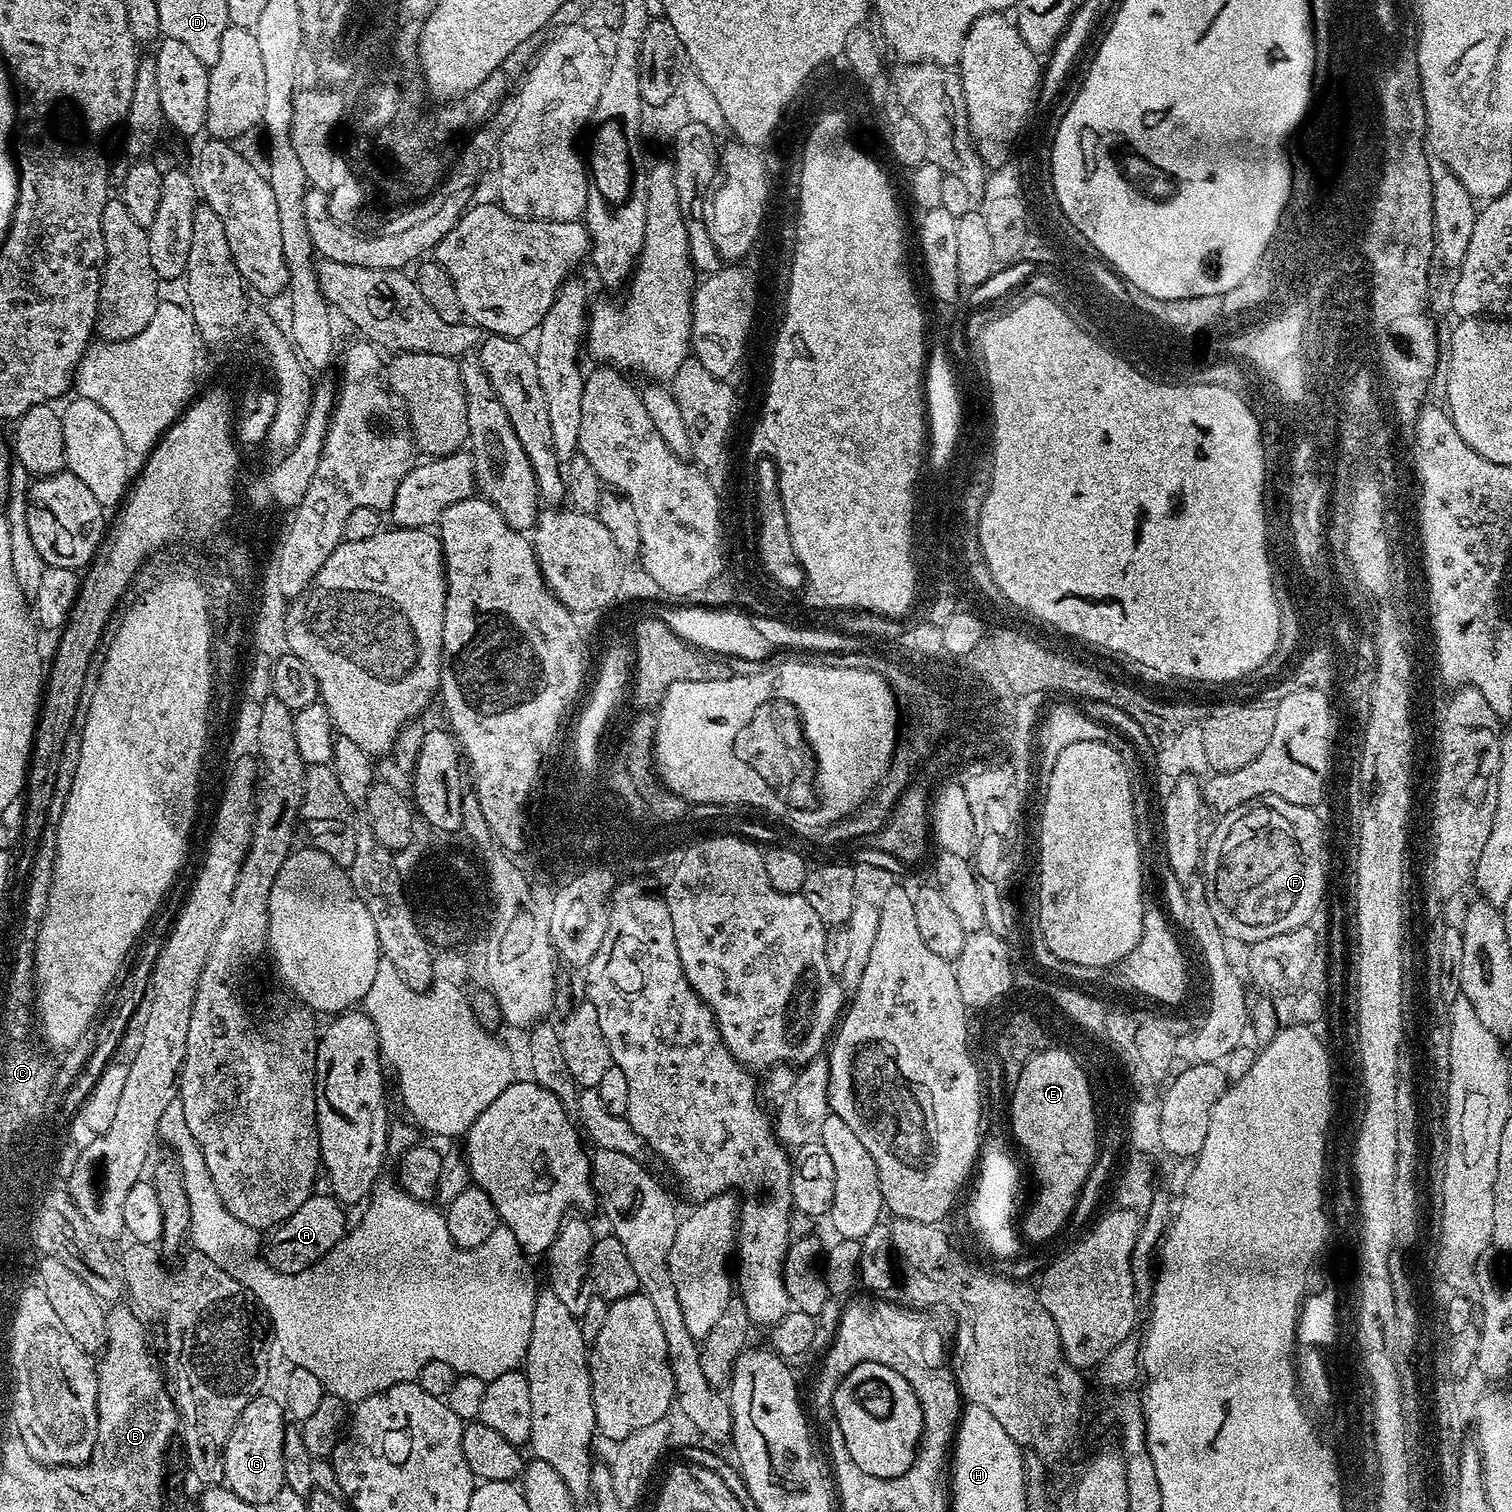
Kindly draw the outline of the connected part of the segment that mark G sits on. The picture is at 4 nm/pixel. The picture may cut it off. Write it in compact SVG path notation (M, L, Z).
M261 1394L252 1400L250 1406L242 1410L224 1451L224 1484L234 1494L238 1494L242 1502L257 1506L271 1505L278 1492L284 1488L282 1442L286 1408L279 1399L276 1400L271 1400L268 1394Z

